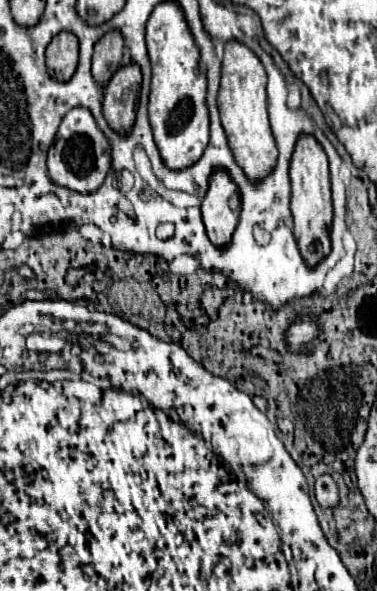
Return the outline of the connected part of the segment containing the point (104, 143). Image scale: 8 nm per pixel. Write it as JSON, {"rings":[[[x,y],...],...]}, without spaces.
{"rings":[[[76,106],[62,118],[54,144],[48,150],[46,164],[48,164],[48,174],[50,174],[52,182],[56,182],[64,188],[72,188],[76,192],[88,194],[102,186],[104,178],[108,176],[108,172],[112,168],[110,142],[108,142],[106,134],[98,128],[98,124],[88,108]]]}

